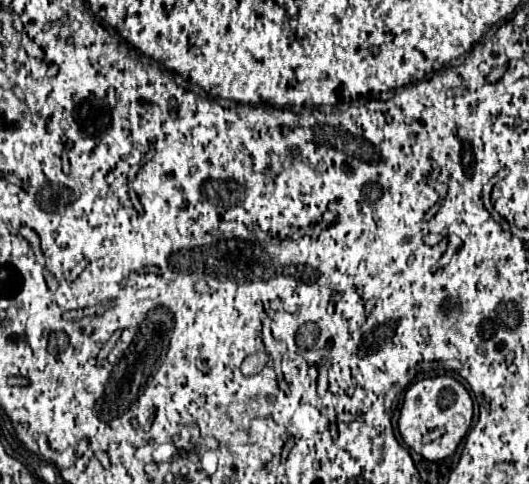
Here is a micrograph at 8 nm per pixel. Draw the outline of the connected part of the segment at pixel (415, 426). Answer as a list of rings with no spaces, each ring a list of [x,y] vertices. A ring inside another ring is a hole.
[[[433,377],[413,383],[403,399],[399,415],[399,433],[403,441],[427,461],[439,461],[455,453],[461,439],[467,435],[473,419],[473,399],[469,391],[453,377]]]

